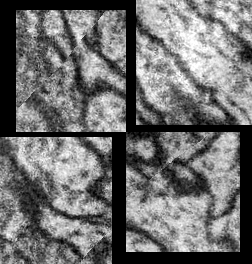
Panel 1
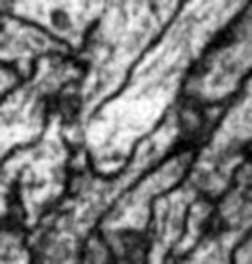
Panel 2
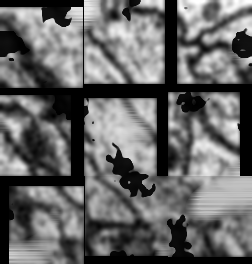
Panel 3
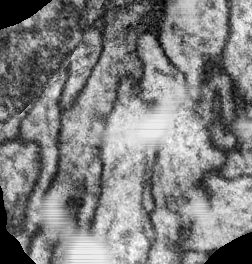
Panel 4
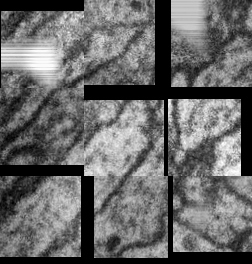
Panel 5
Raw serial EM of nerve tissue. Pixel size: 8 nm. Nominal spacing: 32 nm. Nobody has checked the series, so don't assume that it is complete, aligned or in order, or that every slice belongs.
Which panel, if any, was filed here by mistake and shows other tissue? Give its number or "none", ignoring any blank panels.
none

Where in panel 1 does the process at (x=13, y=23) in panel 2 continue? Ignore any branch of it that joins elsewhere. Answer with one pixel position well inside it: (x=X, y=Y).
(x=221, y=166)

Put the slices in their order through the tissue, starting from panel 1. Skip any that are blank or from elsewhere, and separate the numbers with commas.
1, 4, 5, 3, 2

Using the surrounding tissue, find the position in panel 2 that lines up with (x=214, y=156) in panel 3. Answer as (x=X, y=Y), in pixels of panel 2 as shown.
(x=37, y=159)

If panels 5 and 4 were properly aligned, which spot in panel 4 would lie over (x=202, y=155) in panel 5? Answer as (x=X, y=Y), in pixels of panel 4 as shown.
(x=215, y=81)

